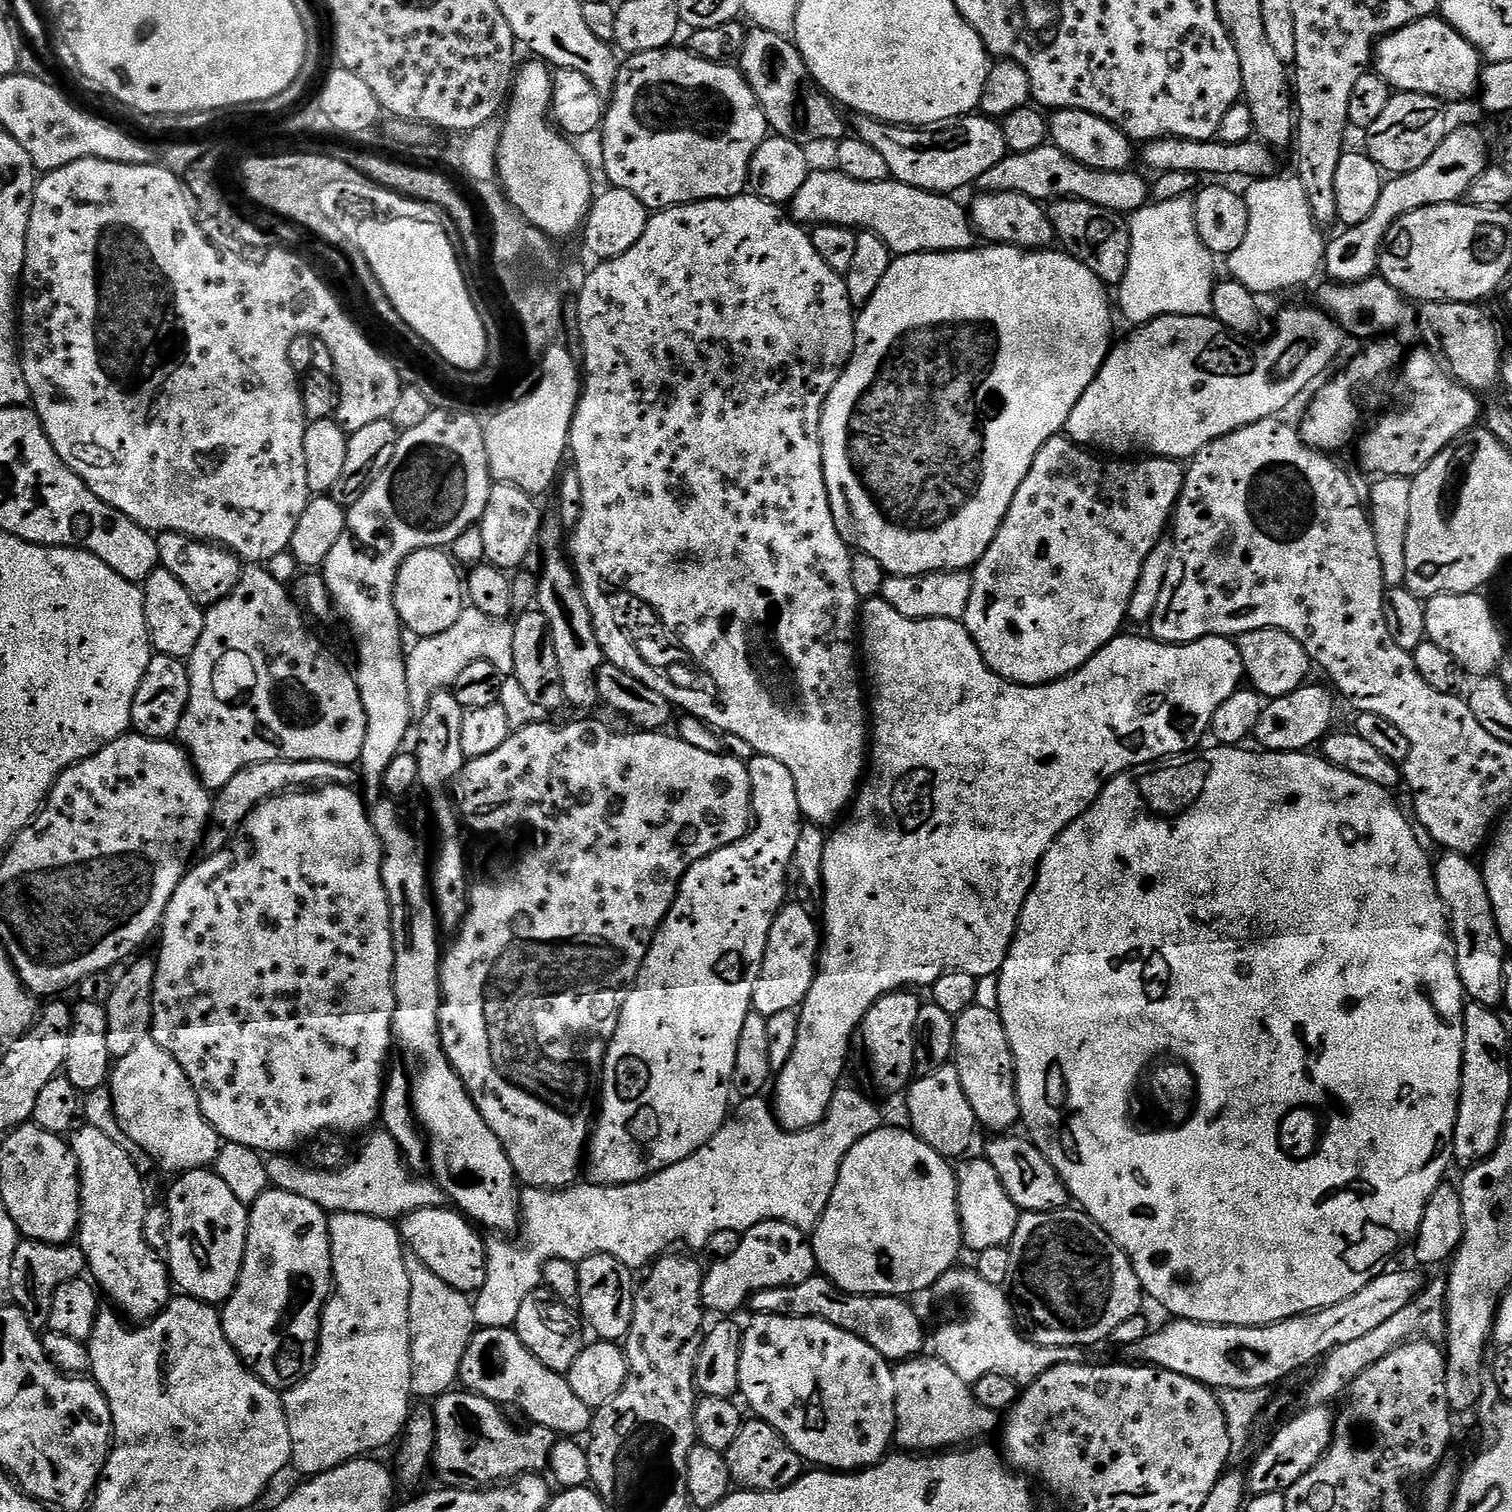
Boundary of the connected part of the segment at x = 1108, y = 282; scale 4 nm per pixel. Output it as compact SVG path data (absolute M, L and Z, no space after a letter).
M1054 200L1046 208L1052 223L1052 235L1059 247L1082 262L1106 286L1119 286L1126 278L1130 266L1130 230L1128 220L1114 210L1105 210L1103 206L1094 206L1094 202L1081 200Z

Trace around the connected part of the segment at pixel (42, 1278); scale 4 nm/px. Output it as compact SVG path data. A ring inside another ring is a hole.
M21 1239L20 1245L14 1250L14 1266L10 1266L10 1286L15 1307L24 1311L32 1328L47 1329L50 1305L54 1303L58 1286L62 1286L62 1282L81 1279L87 1267L84 1251L75 1243L47 1244L41 1240Z

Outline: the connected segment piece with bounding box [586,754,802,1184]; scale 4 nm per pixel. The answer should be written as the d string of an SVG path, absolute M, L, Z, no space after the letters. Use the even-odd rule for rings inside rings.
M759 754L753 755L752 759L747 761L747 766L752 787L754 827L739 842L702 858L684 875L680 882L680 891L676 893L674 902L668 911L668 917L660 923L656 930L656 937L653 938L652 945L648 947L646 958L642 962L639 974L636 975L636 983L628 989L628 997L622 1006L622 1014L618 1018L618 1030L614 1030L614 1038L610 1042L604 1059L604 1079L598 1101L598 1115L586 1149L586 1176L593 1184L638 1182L647 1176L653 1176L655 1172L662 1171L663 1168L682 1162L682 1158L690 1158L694 1150L706 1146L706 1142L714 1138L714 1134L724 1125L730 1115L730 1105L734 1100L732 1079L734 1078L734 1058L738 1054L738 1038L742 1035L742 1022L746 1022L748 1013L752 1011L754 982L758 978L762 958L766 954L766 942L772 920L786 903L786 893L790 888L787 880L788 869L794 858L802 827L798 790L794 786L794 778L790 770L786 770L782 762Z

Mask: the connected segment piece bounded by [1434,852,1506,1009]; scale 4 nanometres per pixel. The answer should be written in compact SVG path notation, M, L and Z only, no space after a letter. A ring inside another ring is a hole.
M1448 852L1440 861L1437 859L1434 864L1436 889L1440 897L1444 899L1444 906L1450 917L1452 940L1456 943L1456 965L1465 997L1471 1003L1485 1004L1487 1008L1495 1009L1502 1005L1502 966L1506 959L1506 949L1504 940L1500 937L1498 922L1494 918L1494 910L1490 906L1483 871L1477 865L1475 868L1468 860L1471 859L1459 852Z

